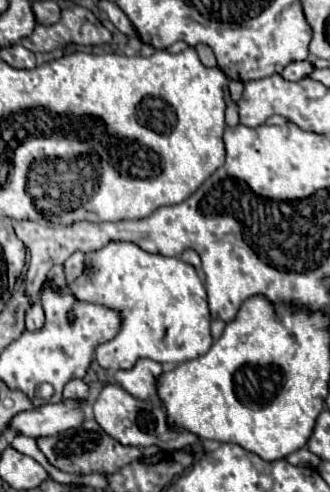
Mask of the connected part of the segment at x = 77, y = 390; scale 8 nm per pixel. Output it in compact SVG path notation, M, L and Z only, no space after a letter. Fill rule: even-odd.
M73 379L65 385L63 397L65 399L87 399L89 397L89 387L81 379Z

